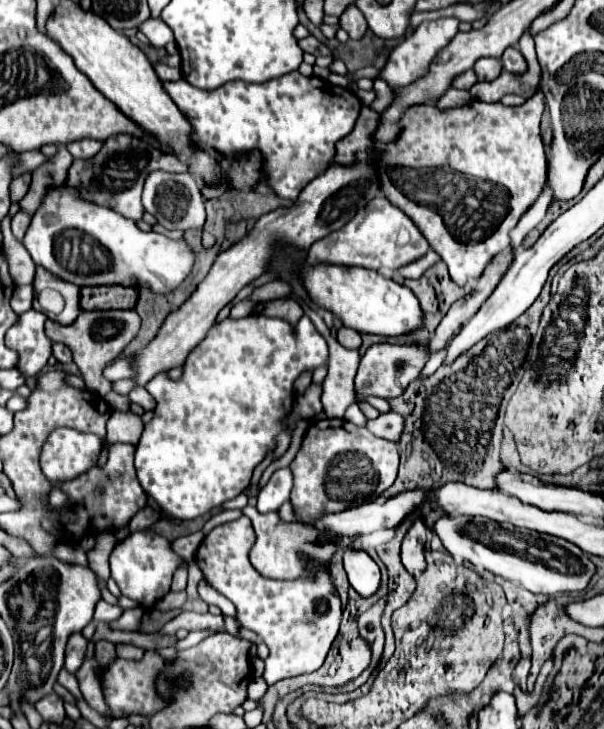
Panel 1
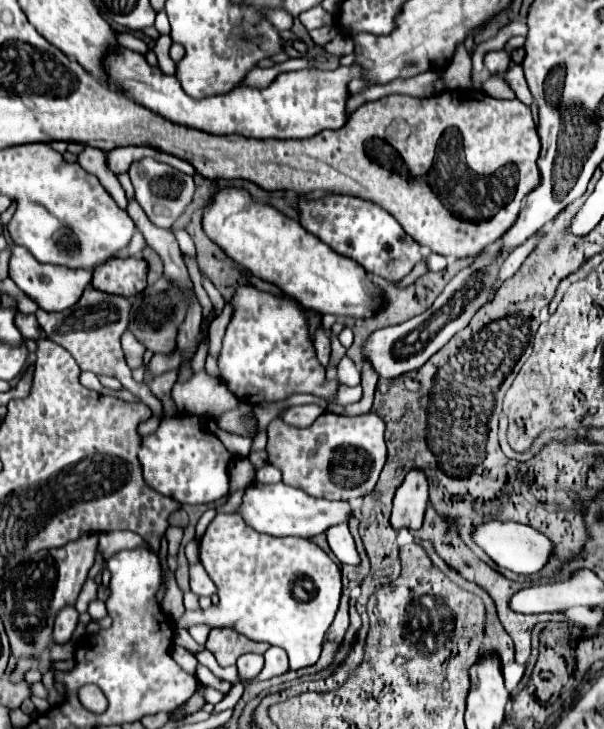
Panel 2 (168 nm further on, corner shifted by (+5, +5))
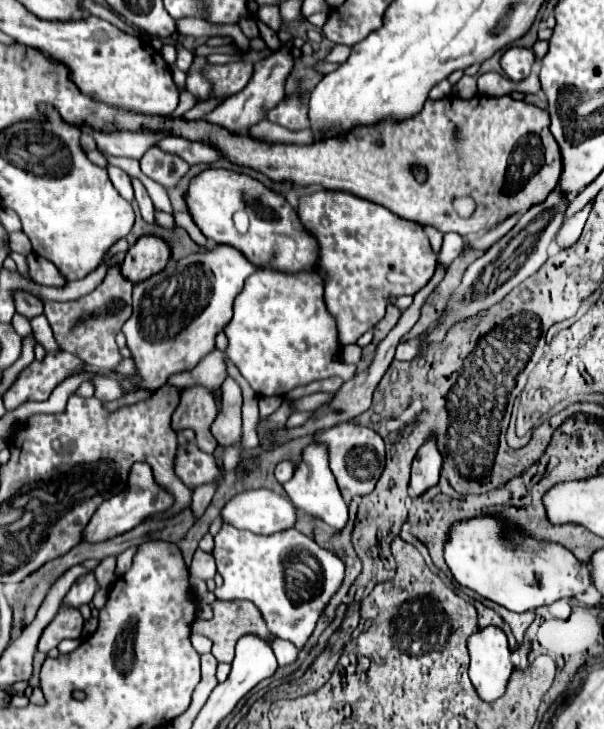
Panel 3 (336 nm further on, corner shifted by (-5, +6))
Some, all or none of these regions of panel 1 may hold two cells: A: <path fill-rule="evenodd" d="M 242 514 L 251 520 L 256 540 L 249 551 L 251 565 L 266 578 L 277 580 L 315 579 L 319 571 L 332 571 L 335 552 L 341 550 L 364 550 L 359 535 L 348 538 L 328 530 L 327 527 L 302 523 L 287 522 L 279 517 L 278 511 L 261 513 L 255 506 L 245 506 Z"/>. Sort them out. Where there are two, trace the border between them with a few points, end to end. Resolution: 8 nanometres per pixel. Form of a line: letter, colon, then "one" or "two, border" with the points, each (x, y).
A: one

